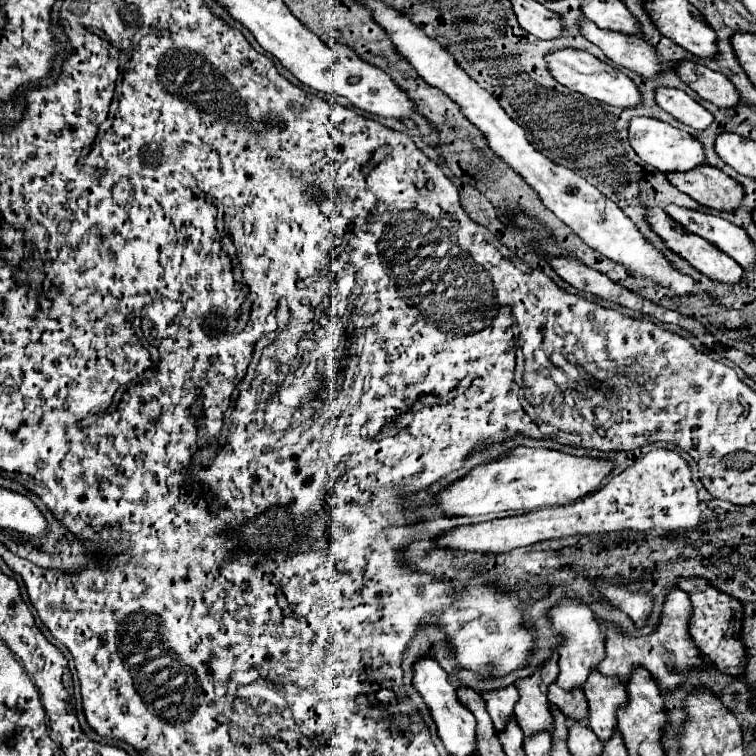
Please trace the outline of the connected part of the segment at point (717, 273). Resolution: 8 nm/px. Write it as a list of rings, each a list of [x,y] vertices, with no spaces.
[[[661,208],[647,210],[645,220],[649,222],[649,228],[665,242],[665,246],[671,252],[685,258],[691,266],[695,266],[699,272],[703,272],[711,280],[717,280],[717,282],[739,282],[741,280],[743,270],[741,270],[741,266],[737,266],[737,262],[733,262],[733,258],[729,258],[727,254],[723,254],[715,246],[709,246],[709,242],[705,242],[703,238],[697,238],[697,234],[689,234],[689,230],[685,230],[681,224],[673,222],[673,218],[669,218]]]

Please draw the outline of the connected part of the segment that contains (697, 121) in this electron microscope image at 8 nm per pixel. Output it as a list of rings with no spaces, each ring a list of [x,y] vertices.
[[[657,88],[655,90],[655,102],[665,112],[669,112],[673,118],[677,118],[679,122],[683,122],[695,130],[705,130],[713,122],[711,112],[707,112],[699,102],[695,102],[683,90]]]

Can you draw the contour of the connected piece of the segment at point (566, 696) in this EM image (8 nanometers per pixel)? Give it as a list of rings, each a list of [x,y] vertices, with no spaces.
[[[551,684],[549,686],[549,702],[557,708],[561,708],[563,714],[567,714],[567,718],[571,720],[581,720],[585,722],[587,718],[587,698],[581,690],[561,690],[559,686]]]

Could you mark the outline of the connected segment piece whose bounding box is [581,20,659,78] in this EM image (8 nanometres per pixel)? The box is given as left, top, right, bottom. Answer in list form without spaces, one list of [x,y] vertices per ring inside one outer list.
[[[581,20],[581,34],[589,42],[599,46],[603,54],[615,64],[629,68],[645,78],[659,76],[657,54],[647,40],[633,38],[633,34],[617,34],[613,30],[601,30],[595,22],[589,20]]]

